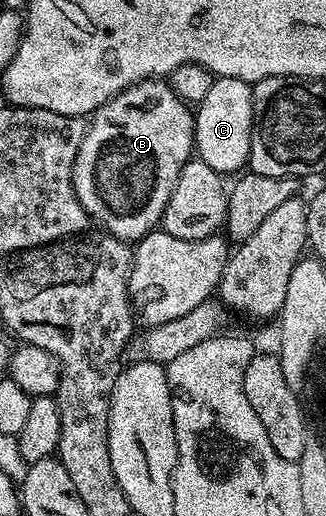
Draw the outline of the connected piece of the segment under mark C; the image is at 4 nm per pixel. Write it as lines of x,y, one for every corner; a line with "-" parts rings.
216,77
205,99
197,103
195,114
195,148
198,160
209,163
220,175
238,174
251,154
253,115
252,86
236,77

